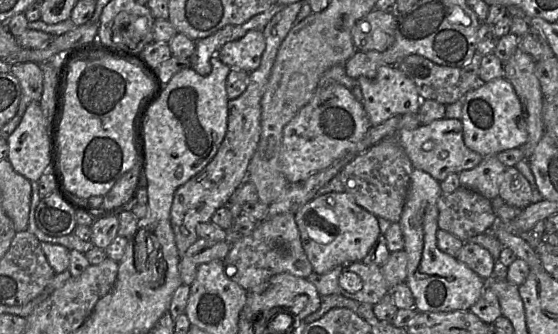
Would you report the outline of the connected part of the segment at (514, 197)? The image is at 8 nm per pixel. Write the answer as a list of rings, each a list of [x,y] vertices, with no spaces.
[[[508,167],[501,175],[499,197],[510,206],[524,209],[531,204],[531,185],[518,169]]]

